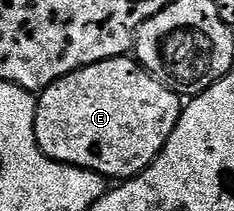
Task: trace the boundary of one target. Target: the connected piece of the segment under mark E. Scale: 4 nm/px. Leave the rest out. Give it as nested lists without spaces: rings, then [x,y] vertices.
[[[119,55],[63,75],[54,85],[39,92],[36,140],[42,153],[54,161],[92,171],[108,181],[123,181],[140,175],[162,153],[170,133],[178,125],[181,110],[181,96],[153,77],[135,58]]]

